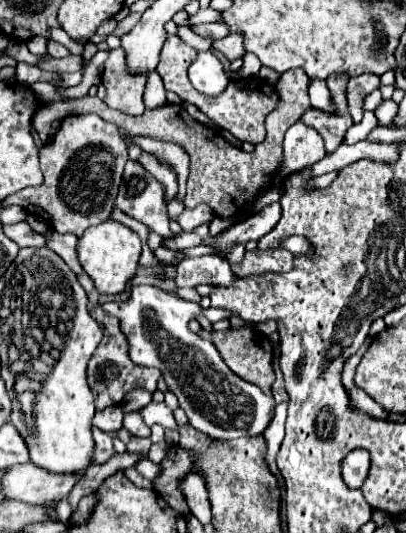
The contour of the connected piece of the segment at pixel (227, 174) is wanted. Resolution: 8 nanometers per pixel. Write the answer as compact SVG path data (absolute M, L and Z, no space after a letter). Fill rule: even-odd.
M293 69L293 71L281 75L279 83L275 85L275 89L281 97L281 101L279 101L281 105L273 113L267 115L267 137L265 137L265 141L255 145L253 153L245 153L243 149L233 147L219 133L215 133L213 129L197 123L183 109L183 105L169 105L169 103L133 117L133 115L125 115L125 113L109 109L107 105L103 105L103 101L99 97L85 95L81 99L71 99L71 101L65 101L65 103L45 105L35 115L33 125L35 125L35 131L37 131L39 139L47 143L52 135L50 125L53 121L69 117L69 115L77 115L77 113L79 115L81 113L95 113L101 119L111 121L117 127L123 127L133 135L145 135L145 137L155 137L155 139L163 139L163 141L173 141L173 143L181 145L191 157L191 173L189 173L189 179L187 179L187 195L183 199L185 207L197 207L199 203L207 203L217 217L233 217L241 205L253 203L273 183L273 175L277 173L277 169L283 163L283 135L311 107L307 87L309 87L309 77L305 75L303 69Z

